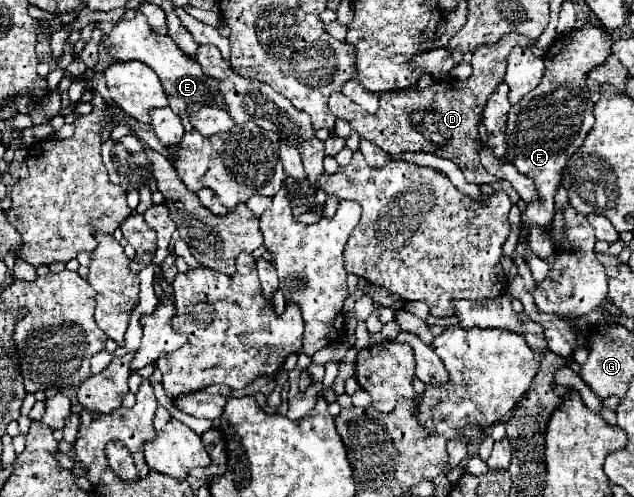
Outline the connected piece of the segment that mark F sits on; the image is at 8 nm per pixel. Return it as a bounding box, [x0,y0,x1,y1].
[505,23,611,227]

